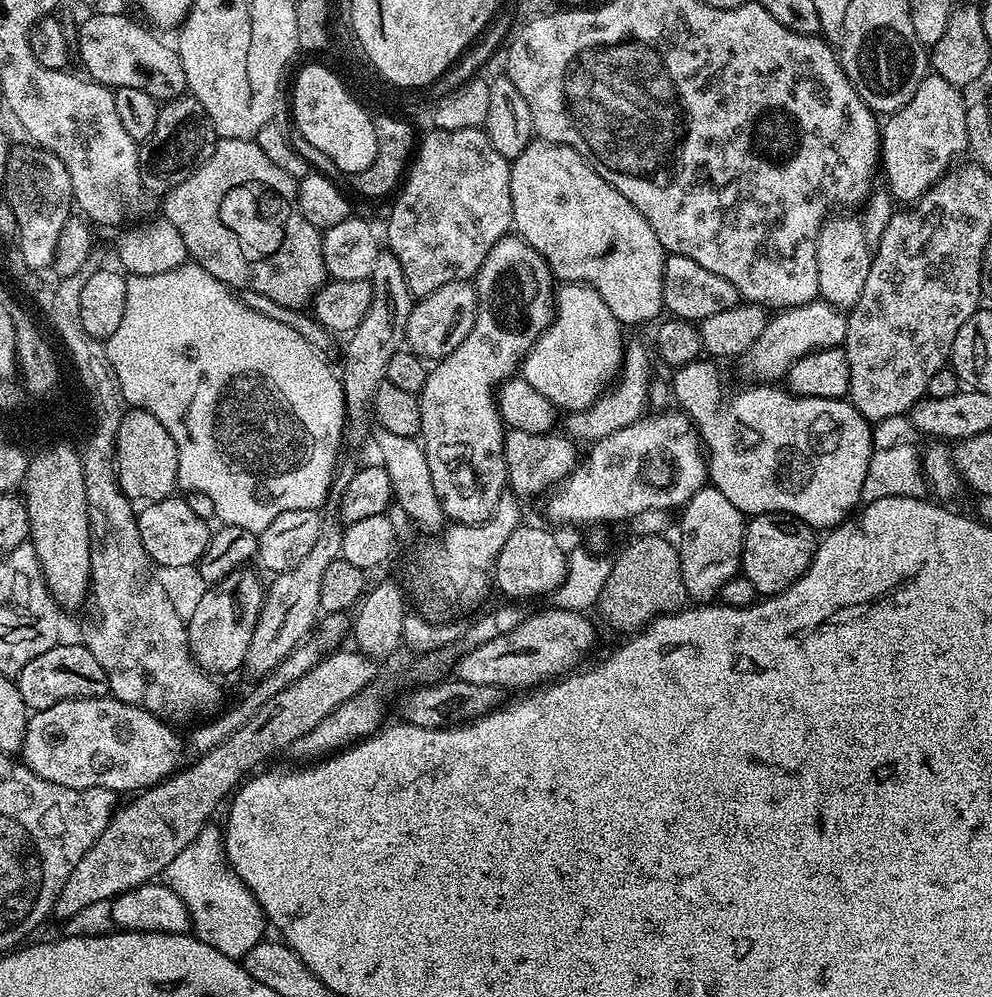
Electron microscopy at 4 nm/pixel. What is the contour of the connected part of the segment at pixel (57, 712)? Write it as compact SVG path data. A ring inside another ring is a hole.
M108 694L63 700L29 715L24 731L22 760L31 772L58 786L109 788L117 794L136 794L161 784L185 763L184 744L176 737L176 732L171 726L171 723L165 722L155 713L148 712L138 705L127 704Z

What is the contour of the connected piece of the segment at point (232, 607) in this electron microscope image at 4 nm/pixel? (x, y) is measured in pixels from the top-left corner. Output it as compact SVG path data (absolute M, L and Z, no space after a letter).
M245 566L223 576L208 586L201 602L195 607L196 616L236 616L236 624L212 624L212 628L188 628L189 650L193 659L209 674L218 672L236 672L244 668L246 650L258 622L258 614L264 605L265 589L260 588L260 580Z

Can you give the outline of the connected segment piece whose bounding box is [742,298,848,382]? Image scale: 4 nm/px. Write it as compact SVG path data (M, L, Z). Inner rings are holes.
M822 299L811 300L797 308L777 311L768 324L758 334L758 340L742 356L744 368L756 382L776 382L787 373L788 367L798 358L809 356L812 352L821 352L827 348L839 348L848 333L848 318L841 309L827 304Z

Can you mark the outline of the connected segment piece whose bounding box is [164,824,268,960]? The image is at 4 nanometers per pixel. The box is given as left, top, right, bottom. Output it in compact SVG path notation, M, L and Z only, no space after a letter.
M209 824L170 862L164 880L187 906L193 935L232 959L243 959L267 935L263 905L229 862L223 829Z

